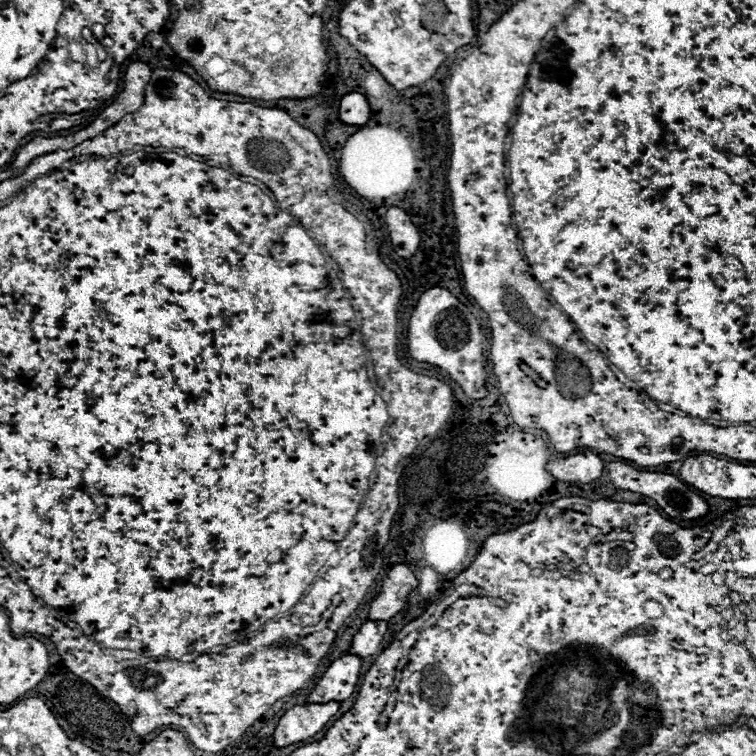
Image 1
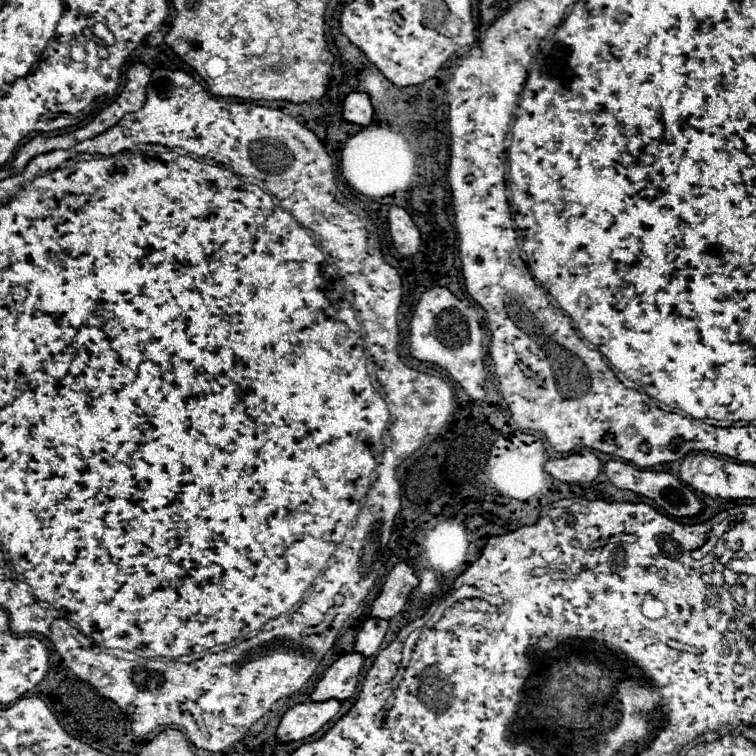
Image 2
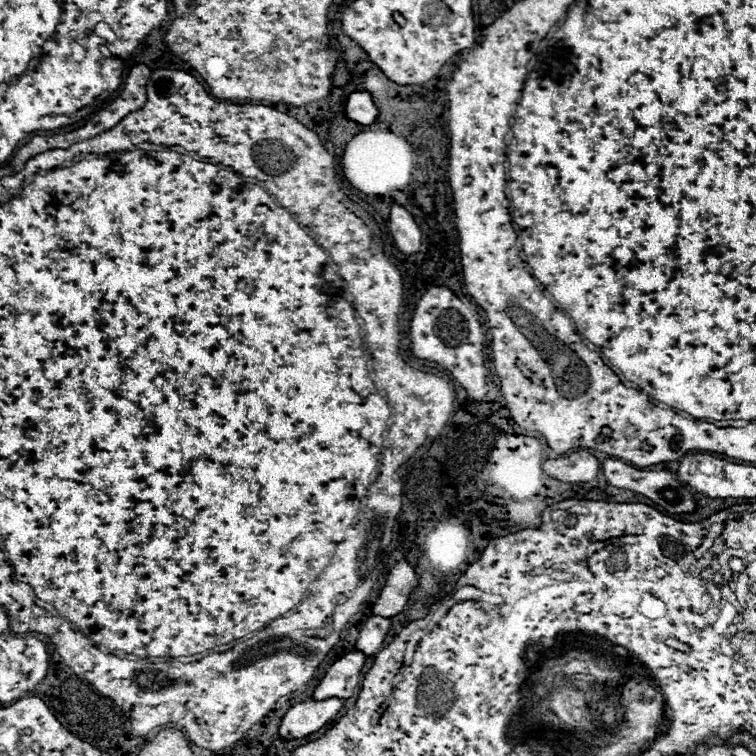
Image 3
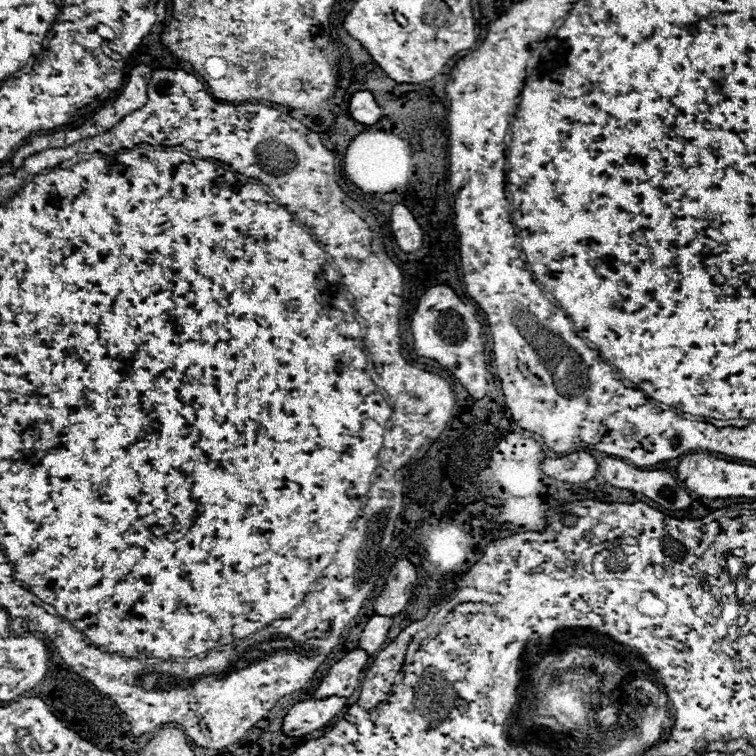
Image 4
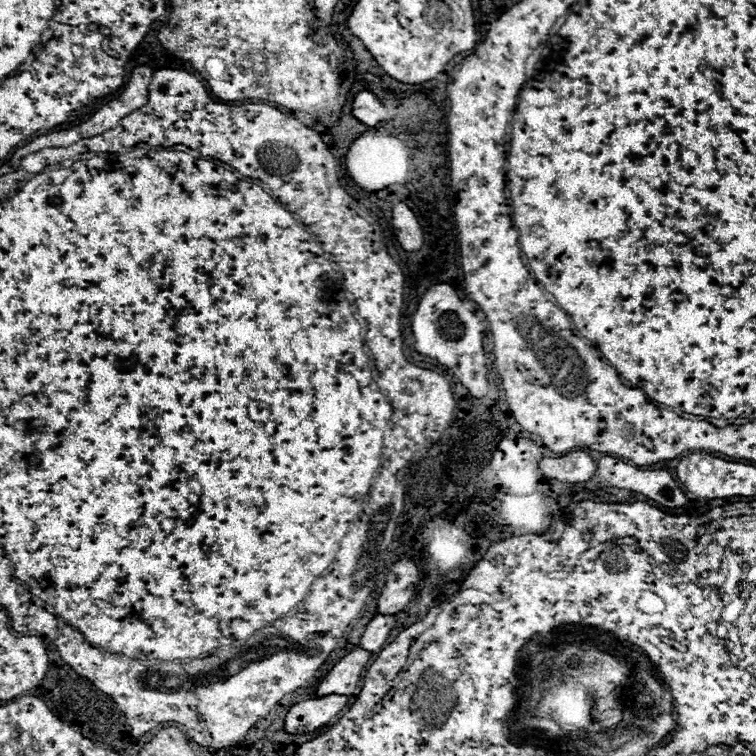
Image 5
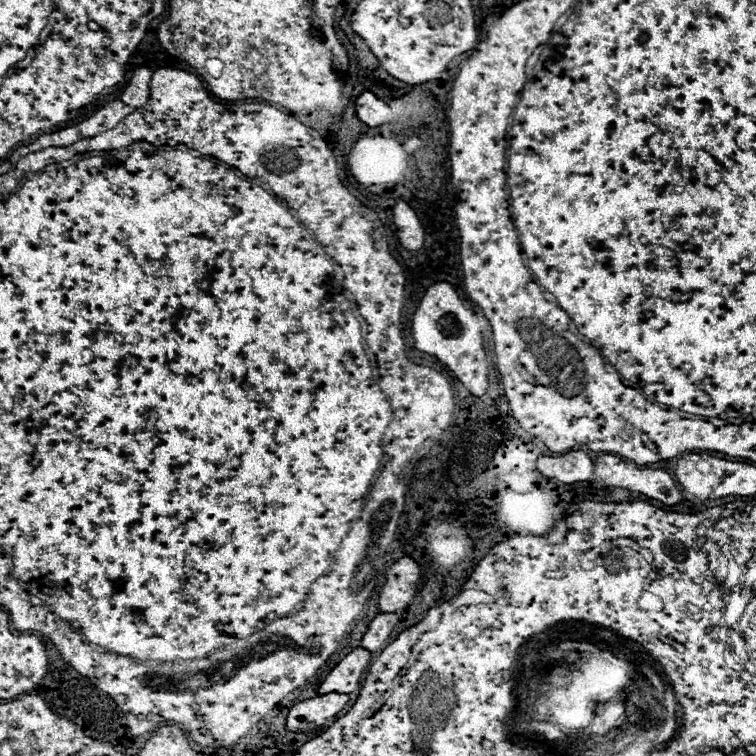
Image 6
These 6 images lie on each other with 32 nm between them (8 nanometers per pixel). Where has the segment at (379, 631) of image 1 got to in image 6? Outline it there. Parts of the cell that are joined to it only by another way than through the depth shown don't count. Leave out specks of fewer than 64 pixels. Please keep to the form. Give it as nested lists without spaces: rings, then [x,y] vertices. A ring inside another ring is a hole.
[[[380,612],[370,622],[368,632],[362,638],[362,648],[370,652],[380,652],[386,646],[386,640],[390,638],[390,632],[398,624],[398,612]]]

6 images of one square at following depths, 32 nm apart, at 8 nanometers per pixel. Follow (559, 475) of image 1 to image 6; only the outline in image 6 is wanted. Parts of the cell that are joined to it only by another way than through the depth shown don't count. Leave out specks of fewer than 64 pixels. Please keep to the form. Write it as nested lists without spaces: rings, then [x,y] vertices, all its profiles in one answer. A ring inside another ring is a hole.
[[[571,450],[564,456],[540,456],[536,460],[536,468],[540,474],[548,478],[556,478],[562,484],[584,482],[594,474],[594,462],[588,454],[581,450]]]

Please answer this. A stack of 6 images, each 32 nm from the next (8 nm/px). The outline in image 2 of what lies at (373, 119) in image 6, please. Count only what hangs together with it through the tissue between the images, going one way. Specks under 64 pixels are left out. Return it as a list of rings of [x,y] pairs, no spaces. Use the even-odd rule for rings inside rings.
[[[360,92],[348,94],[344,100],[344,106],[342,106],[342,116],[346,122],[354,122],[360,126],[370,124],[374,118],[374,108],[372,108],[370,96],[360,94]]]

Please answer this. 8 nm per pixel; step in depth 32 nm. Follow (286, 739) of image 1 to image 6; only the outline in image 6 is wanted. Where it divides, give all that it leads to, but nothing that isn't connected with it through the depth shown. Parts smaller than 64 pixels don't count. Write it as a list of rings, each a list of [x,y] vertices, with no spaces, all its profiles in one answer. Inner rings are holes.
[[[330,692],[326,696],[318,694],[314,698],[302,700],[290,708],[286,726],[292,732],[310,732],[310,730],[322,726],[324,722],[332,720],[338,712],[342,712],[346,708],[348,702],[350,702],[350,696],[342,696],[336,692]]]

